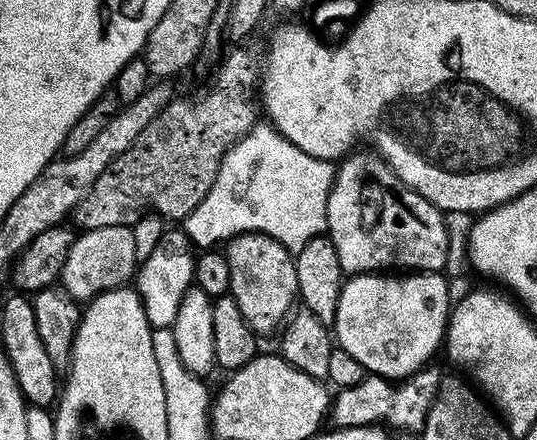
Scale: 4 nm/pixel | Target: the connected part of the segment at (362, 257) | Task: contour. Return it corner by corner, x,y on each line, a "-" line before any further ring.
375,152
350,153
340,159
333,175
333,187
327,200
327,236
333,242
337,259
346,275
385,272
388,266
406,266
409,272
444,271
449,258
449,230
445,227
446,215
419,192
415,192

